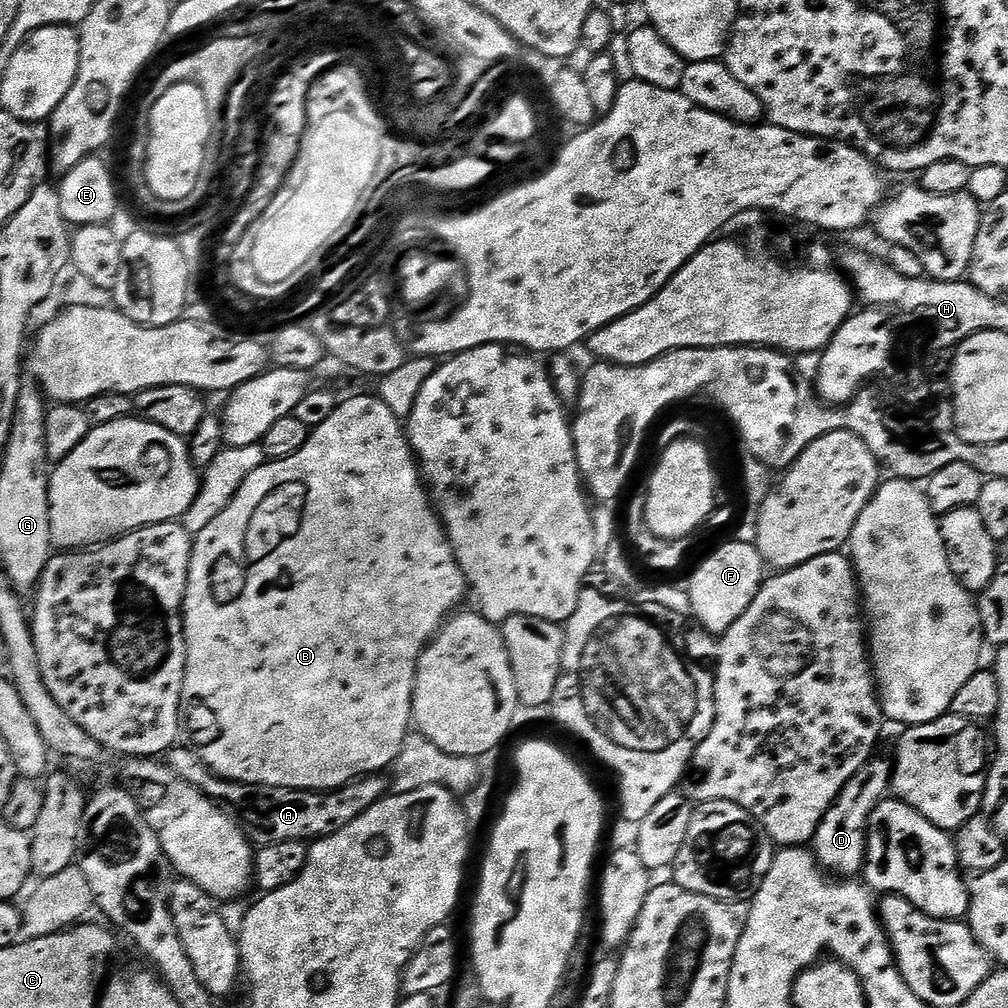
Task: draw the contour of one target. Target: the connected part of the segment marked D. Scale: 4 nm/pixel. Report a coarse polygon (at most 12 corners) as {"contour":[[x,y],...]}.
{"contour":[[891,759],[869,760],[826,810],[810,851],[833,877],[863,873],[868,819]]}

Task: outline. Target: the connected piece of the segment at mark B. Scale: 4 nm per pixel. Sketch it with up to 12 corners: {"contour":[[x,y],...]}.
{"contour":[[341,399],[199,532],[221,780],[396,763],[469,595],[401,417]]}

